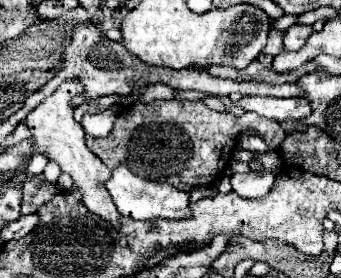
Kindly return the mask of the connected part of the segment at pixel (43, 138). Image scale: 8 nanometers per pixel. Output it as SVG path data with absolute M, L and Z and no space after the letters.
M78 78L64 80L64 84L60 84L60 88L52 96L48 96L42 104L38 104L30 112L30 116L26 118L26 126L32 132L36 150L42 152L44 156L48 156L48 160L56 162L62 172L72 176L74 188L82 194L82 204L90 212L94 212L100 218L110 222L114 228L120 228L122 215L114 205L108 190L104 188L104 180L108 180L110 168L100 158L96 158L94 152L86 146L86 142L84 142L86 132L84 132L82 124L74 120L74 106L70 104L70 100L74 100L76 96L82 96L82 94L84 94L84 84Z

